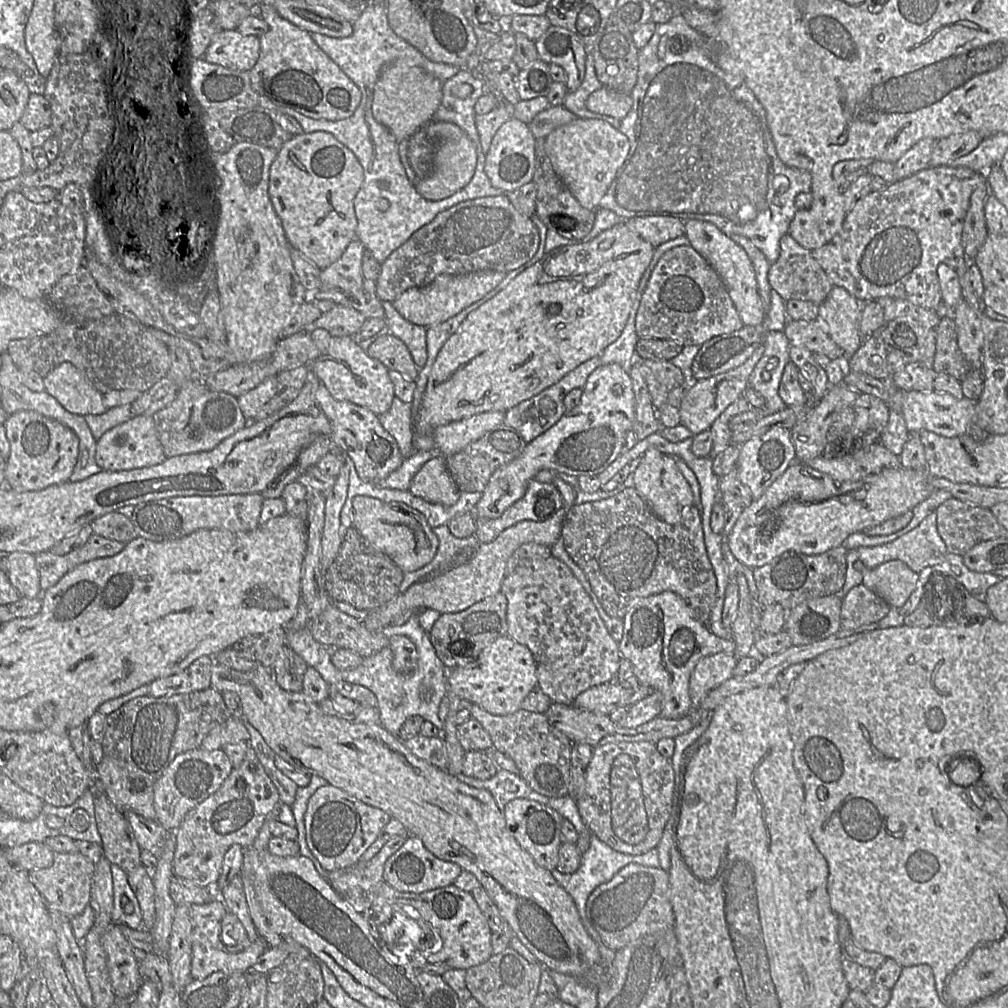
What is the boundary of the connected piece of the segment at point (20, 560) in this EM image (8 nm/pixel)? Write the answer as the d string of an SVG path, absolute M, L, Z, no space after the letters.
M25 552L9 553L7 575L21 597L37 598L42 595L35 555Z

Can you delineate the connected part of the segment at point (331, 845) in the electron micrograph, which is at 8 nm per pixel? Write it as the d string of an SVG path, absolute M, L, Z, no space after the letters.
M331 785L319 787L309 798L304 814L305 842L326 871L353 866L377 839L392 817Z

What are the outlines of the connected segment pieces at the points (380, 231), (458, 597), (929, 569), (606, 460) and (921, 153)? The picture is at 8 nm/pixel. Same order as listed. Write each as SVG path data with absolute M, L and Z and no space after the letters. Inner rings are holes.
M362 96L361 103L354 114L343 120L316 120L291 108L274 109L274 111L293 117L300 124L304 133L323 131L333 135L355 154L364 171L363 184L354 199L354 210L357 218L356 239L361 242L366 251L372 253L380 264L394 250L404 244L414 232L430 223L440 212L467 200L498 196L505 193L491 184L484 170L485 155L491 146L494 135L510 119L510 114L504 105L497 104L487 114L476 114L475 125L480 139L480 145L476 145L479 153L477 177L473 179L472 184L439 201L427 200L417 192L416 186L410 181L401 161L399 142L385 126L376 120L372 120L371 108L369 112L364 112L364 96ZM379 198L389 201L389 208L386 211L377 208L377 199Z
M559 478L554 479L552 484L563 498L563 508L545 520L522 521L510 526L493 541L480 544L463 564L434 577L416 582L387 604L374 610L367 610L371 613L363 620L365 628L370 632L379 633L388 626L397 626L394 625L394 622L404 614L413 613L411 616L415 616L417 612L424 609L434 609L441 614L460 612L486 597L500 593L502 581L506 576L508 559L521 545L536 543L550 547L560 538L566 508L576 504L576 489Z
M932 512L925 517L917 527L892 542L879 546L859 547L848 550L846 555L846 581L839 595L843 597L844 594L846 594L853 587L862 584L864 575L859 569L857 569L857 561L862 562L866 568L874 568L891 560L900 560L904 562L919 576L919 578L916 589L911 594L908 601L902 607L891 607L889 613L877 623L877 627L880 629L904 625L905 618L911 614L922 601L924 596L924 584L926 581L929 581L930 577L933 578L932 581L935 581L935 583L936 581L941 583L944 582L944 580L947 580L948 587L953 584L950 580L955 580L961 584L962 587L973 597L981 601L985 601L988 588L1002 579L993 573L980 573L972 571L964 564L963 556L950 553L937 531L936 513Z
M616 363L599 366L588 377L579 404L529 442L516 459L495 471L481 493L474 515L487 519L500 517L524 496L528 483L543 469L576 477L600 474L623 453L634 417L635 396L630 376Z
M924 138L907 150L894 164L896 181L927 169L930 165L935 142L934 139Z

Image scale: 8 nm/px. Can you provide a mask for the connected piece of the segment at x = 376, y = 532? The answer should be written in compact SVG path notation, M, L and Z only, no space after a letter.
M355 497L351 502L350 527L386 554L404 573L424 567L437 553L439 541L426 518L404 503L386 503L368 497Z

